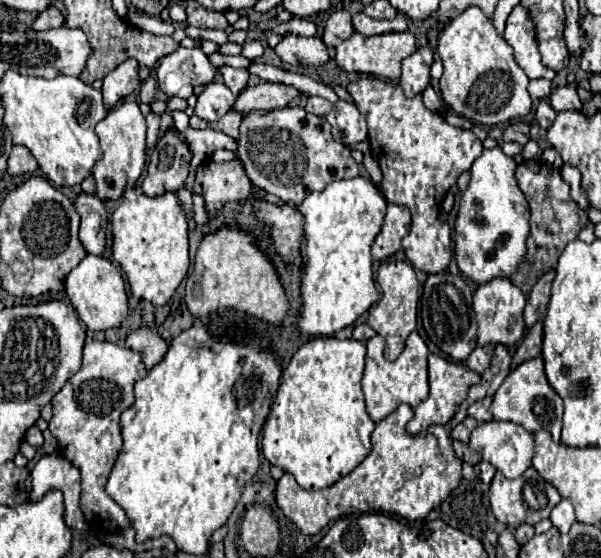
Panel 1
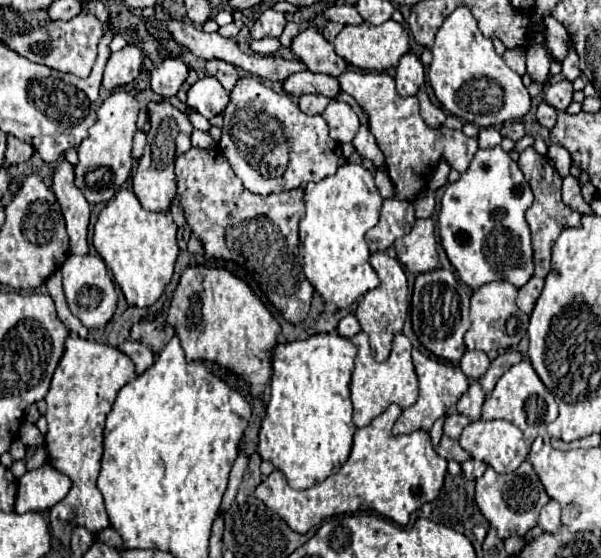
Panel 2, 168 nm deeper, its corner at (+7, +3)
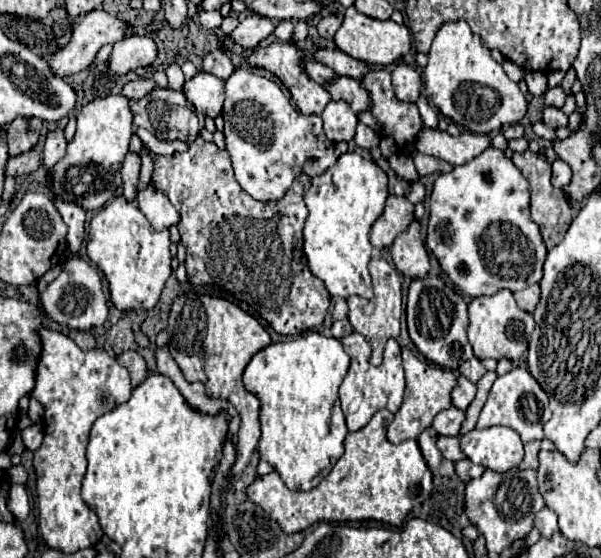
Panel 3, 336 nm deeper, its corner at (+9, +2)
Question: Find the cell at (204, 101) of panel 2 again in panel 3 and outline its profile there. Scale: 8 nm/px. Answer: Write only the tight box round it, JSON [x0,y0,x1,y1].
[183,72,225,118]

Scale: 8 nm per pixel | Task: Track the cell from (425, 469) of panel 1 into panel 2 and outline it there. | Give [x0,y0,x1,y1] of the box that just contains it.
[255,405,447,533]

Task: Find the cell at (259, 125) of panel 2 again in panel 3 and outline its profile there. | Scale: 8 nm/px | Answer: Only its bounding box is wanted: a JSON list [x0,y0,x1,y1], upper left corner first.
[223,68,337,202]

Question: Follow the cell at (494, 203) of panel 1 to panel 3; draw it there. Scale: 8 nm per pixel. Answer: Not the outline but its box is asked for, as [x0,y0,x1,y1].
[427,148,547,296]

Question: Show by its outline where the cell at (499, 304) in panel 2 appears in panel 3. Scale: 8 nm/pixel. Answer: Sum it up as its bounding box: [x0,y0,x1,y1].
[467,290,535,360]

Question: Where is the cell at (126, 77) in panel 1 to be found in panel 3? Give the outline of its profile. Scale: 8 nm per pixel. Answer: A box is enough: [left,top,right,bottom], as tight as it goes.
[109,36,157,76]

